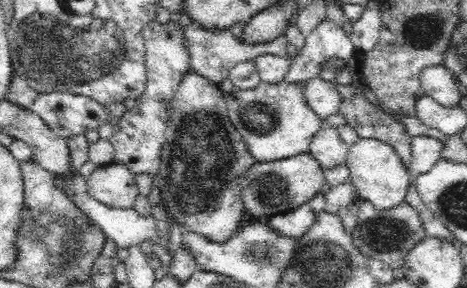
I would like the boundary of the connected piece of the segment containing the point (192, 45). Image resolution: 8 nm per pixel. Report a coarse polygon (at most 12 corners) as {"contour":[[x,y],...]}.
{"contour":[[190,23],[190,68],[218,86],[242,62],[275,54],[292,60],[287,39],[242,43],[228,28]]}

